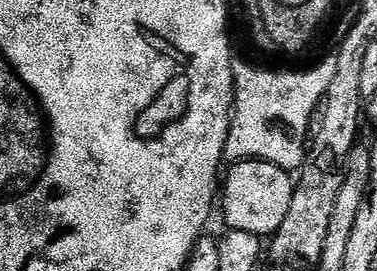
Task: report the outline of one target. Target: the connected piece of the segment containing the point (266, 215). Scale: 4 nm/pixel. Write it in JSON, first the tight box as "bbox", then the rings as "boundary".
{"bbox":[222,160,293,236],"boundary":[[[255,160],[235,163],[229,170],[232,171],[229,174],[227,171],[222,182],[222,206],[224,202],[224,218],[228,221],[227,229],[261,236],[275,234],[282,220],[286,220],[286,212],[290,212],[293,175],[269,162]]]}

